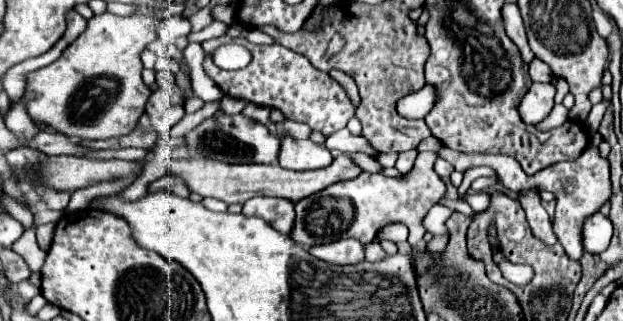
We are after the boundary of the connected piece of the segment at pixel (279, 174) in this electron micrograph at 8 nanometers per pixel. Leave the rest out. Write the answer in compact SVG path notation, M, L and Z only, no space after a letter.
M339 155L333 159L333 163L325 169L315 171L289 171L281 165L225 165L221 161L209 161L209 159L185 159L185 161L173 161L169 167L171 173L183 177L193 193L199 193L201 197L215 197L231 203L245 203L255 195L265 197L285 197L289 201L299 201L303 197L309 197L333 183L349 181L361 175L361 167L355 165L355 161L349 155Z

